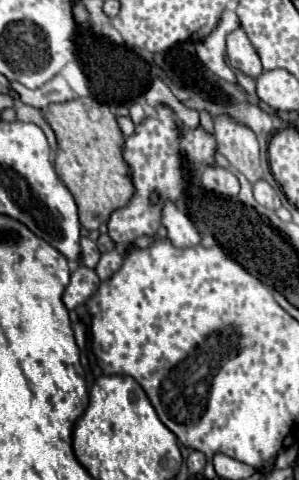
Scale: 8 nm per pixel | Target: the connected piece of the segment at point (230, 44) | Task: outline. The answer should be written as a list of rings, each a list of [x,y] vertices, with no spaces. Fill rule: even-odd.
[[[236,28],[226,36],[226,54],[228,54],[230,66],[240,70],[242,74],[252,78],[258,78],[262,74],[260,58],[242,28]]]

